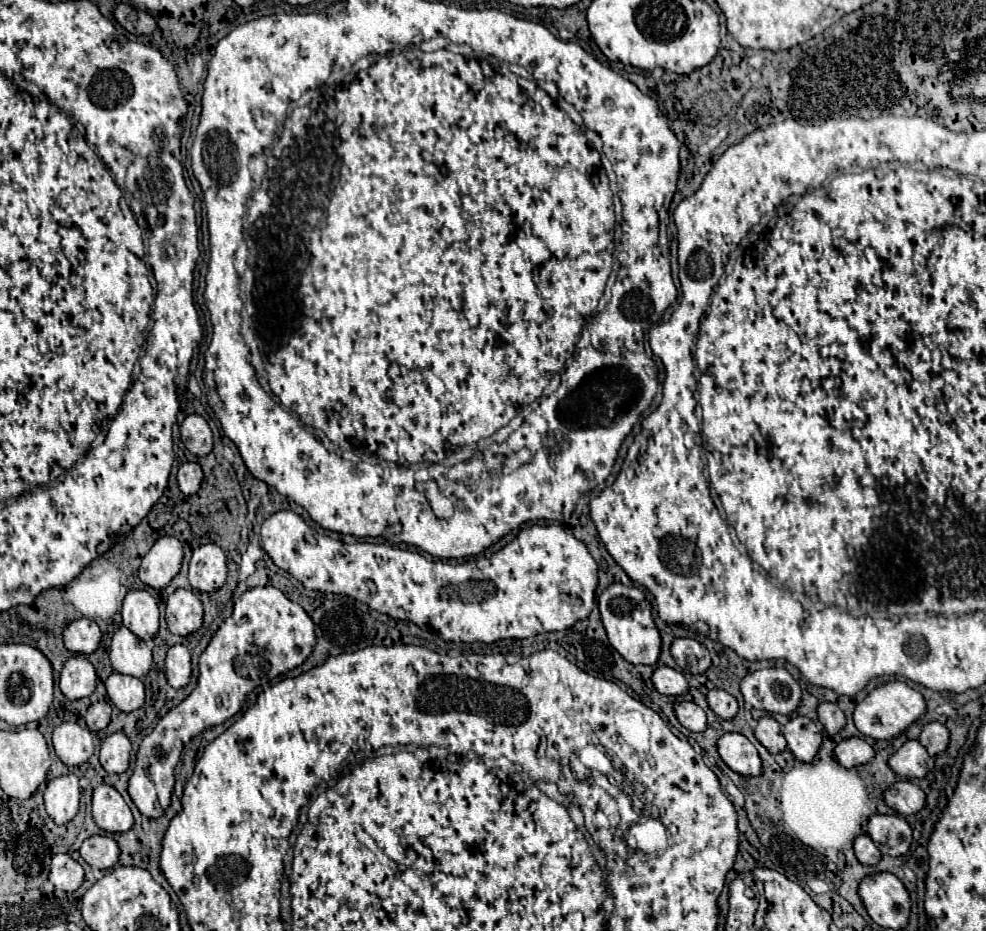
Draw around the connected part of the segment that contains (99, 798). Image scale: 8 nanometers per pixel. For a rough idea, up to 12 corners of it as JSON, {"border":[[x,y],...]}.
{"border":[[111,787],[93,791],[93,819],[107,833],[133,827],[133,813]]}

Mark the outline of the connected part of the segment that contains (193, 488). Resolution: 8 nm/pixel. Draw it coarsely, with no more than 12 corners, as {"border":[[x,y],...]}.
{"border":[[183,463],[177,473],[179,489],[195,495],[203,481],[199,463]]}

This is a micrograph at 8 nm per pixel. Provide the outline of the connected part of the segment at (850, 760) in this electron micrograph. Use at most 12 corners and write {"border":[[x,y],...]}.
{"border":[[861,737],[835,747],[835,759],[851,769],[875,757],[875,749]]}

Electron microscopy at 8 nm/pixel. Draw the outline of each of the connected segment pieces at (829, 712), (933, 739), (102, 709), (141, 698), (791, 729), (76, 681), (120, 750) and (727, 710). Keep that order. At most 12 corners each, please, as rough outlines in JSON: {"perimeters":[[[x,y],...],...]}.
{"perimeters":[[[835,703],[817,713],[829,735],[845,727],[845,713]],[[941,723],[923,727],[919,743],[929,755],[943,755],[949,731]],[[93,703],[85,721],[91,731],[101,731],[109,725],[111,705]],[[111,673],[105,687],[113,707],[123,713],[145,703],[137,677]],[[801,715],[783,727],[787,749],[803,763],[823,741],[819,727]],[[83,655],[63,665],[59,687],[67,699],[89,697],[95,667]],[[123,733],[101,743],[99,761],[107,773],[129,769],[131,743]],[[723,689],[709,691],[711,711],[721,719],[733,719],[737,699]]]}

